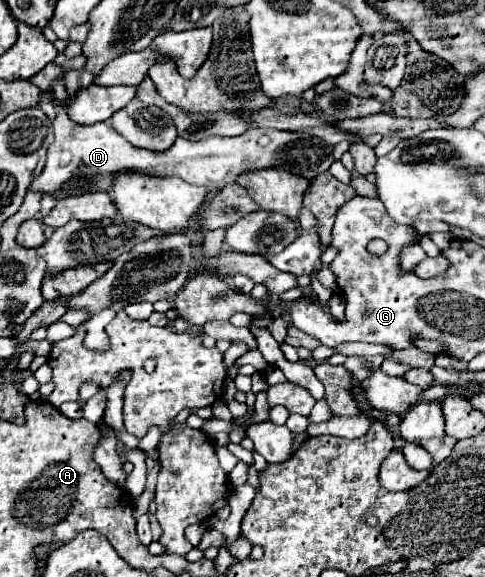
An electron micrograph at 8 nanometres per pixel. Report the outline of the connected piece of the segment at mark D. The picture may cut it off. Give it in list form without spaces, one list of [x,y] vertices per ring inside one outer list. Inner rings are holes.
[[[64,74],[52,85],[52,92],[60,105],[55,106],[54,141],[48,147],[48,157],[42,173],[32,181],[30,189],[40,189],[40,193],[52,195],[54,201],[80,193],[110,191],[112,177],[124,169],[136,169],[136,173],[148,173],[150,177],[180,177],[190,185],[202,185],[210,189],[222,189],[228,183],[236,183],[240,173],[260,171],[260,169],[288,169],[304,179],[314,179],[316,175],[328,171],[332,165],[332,145],[326,145],[318,137],[296,131],[278,131],[252,127],[236,137],[206,137],[200,141],[188,141],[178,137],[172,149],[164,153],[148,151],[130,145],[120,137],[108,123],[96,125],[76,125],[66,111],[68,94],[64,85]]]

